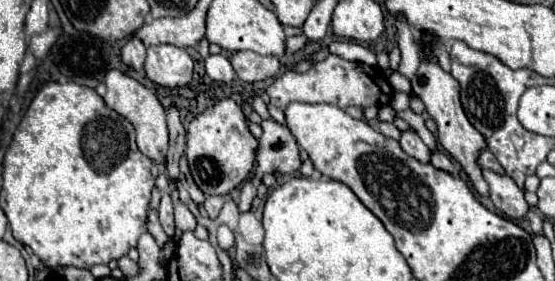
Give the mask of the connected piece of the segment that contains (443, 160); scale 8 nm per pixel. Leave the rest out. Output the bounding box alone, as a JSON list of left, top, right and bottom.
[432,150,456,172]

